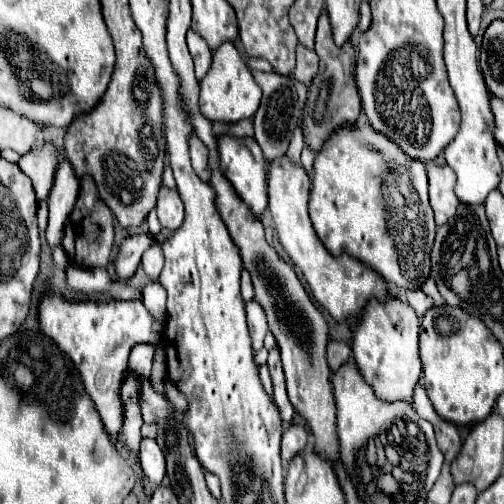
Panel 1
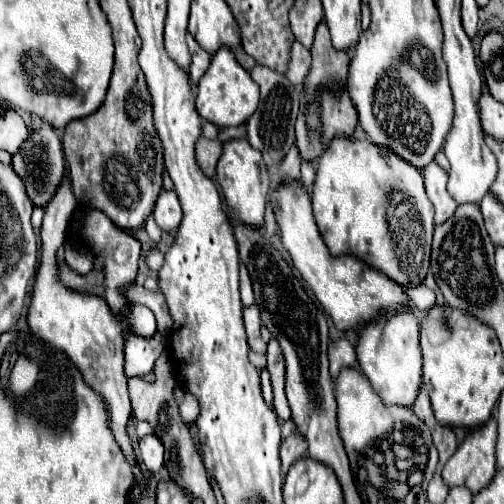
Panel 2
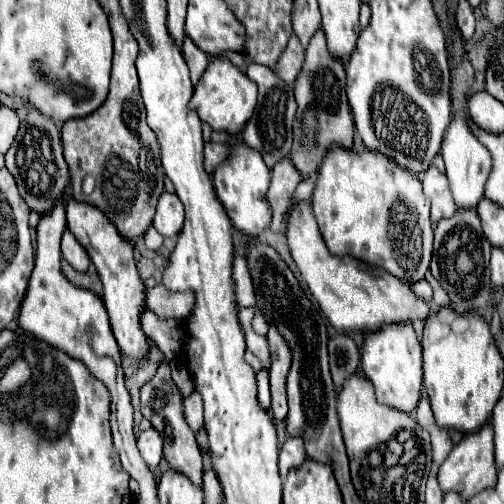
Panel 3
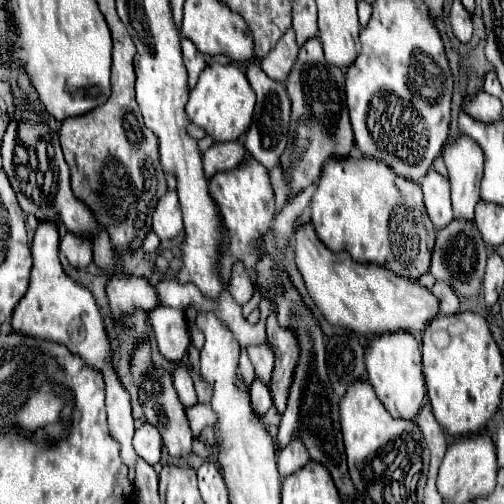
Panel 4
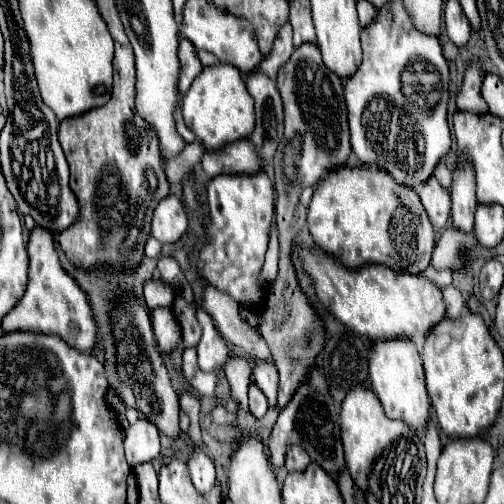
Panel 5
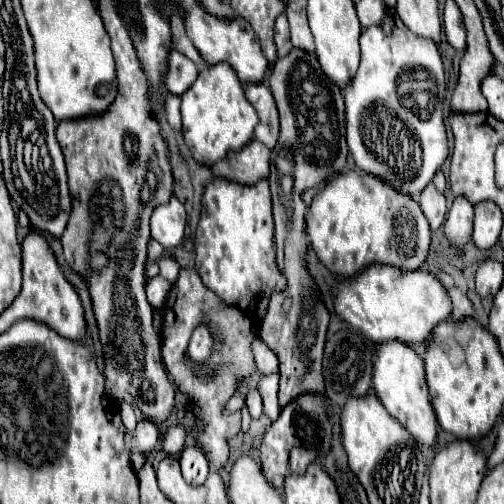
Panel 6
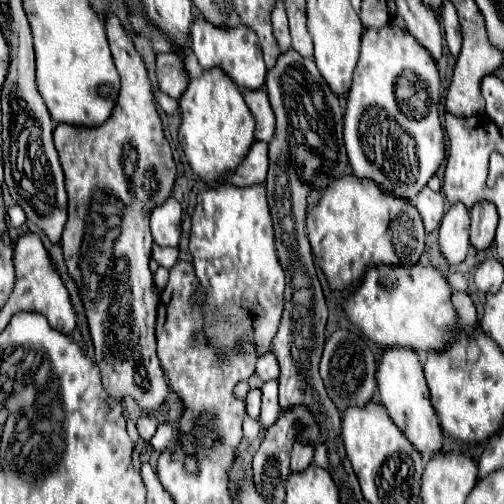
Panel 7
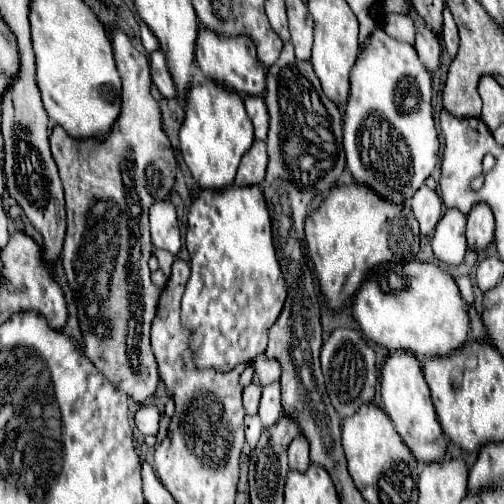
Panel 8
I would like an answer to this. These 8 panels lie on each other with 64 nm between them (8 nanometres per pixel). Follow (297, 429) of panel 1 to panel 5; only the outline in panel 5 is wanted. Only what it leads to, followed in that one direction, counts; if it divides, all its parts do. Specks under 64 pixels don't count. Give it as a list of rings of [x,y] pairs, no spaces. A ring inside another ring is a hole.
[[[292,444],[286,452],[286,466],[284,466],[284,472],[304,472],[306,466],[310,464],[310,456],[306,454],[304,448],[300,448],[298,444]]]

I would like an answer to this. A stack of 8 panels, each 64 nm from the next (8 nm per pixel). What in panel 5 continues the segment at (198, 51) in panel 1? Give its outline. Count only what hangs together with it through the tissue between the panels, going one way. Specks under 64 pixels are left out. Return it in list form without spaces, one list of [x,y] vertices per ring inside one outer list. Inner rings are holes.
[[[180,40],[178,46],[178,60],[180,60],[180,76],[178,76],[178,92],[186,94],[192,80],[198,76],[202,70],[200,60],[194,54],[194,46],[188,40]]]

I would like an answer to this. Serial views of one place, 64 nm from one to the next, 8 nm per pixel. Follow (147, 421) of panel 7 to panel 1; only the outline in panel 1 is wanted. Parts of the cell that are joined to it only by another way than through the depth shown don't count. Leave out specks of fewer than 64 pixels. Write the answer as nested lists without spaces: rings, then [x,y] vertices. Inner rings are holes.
[[[144,438],[140,442],[140,464],[142,464],[142,470],[146,472],[146,478],[152,484],[162,482],[162,478],[166,476],[166,460],[164,460],[164,452],[156,444],[156,440]]]

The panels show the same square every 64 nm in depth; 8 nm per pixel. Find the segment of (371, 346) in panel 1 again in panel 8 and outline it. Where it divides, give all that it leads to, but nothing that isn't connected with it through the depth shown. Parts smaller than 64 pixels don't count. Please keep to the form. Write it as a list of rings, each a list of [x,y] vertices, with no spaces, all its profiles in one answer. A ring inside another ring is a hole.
[[[392,352],[388,356],[388,360],[384,362],[384,368],[382,368],[380,392],[382,392],[382,402],[384,402],[386,414],[394,422],[396,432],[400,434],[404,444],[410,448],[414,458],[424,464],[442,462],[442,458],[446,454],[444,432],[438,424],[434,406],[430,400],[430,390],[424,380],[420,362],[410,352]]]

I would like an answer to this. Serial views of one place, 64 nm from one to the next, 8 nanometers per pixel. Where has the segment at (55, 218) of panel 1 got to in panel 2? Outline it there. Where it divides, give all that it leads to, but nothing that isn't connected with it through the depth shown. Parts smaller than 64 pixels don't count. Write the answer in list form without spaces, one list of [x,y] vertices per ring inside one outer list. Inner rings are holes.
[[[64,178],[56,196],[44,208],[44,220],[40,226],[42,254],[40,254],[40,264],[38,264],[36,278],[34,278],[34,288],[32,288],[26,322],[34,334],[38,334],[42,340],[50,342],[54,348],[62,350],[64,354],[68,354],[68,358],[80,368],[86,382],[92,388],[96,388],[100,392],[100,396],[106,400],[106,408],[110,414],[110,422],[108,422],[110,430],[126,458],[126,464],[132,470],[134,480],[144,488],[146,478],[138,466],[138,458],[134,454],[134,446],[128,436],[128,420],[132,416],[132,406],[130,406],[130,396],[128,396],[128,378],[124,374],[124,332],[132,330],[138,336],[152,338],[158,332],[156,318],[150,308],[138,306],[138,304],[132,304],[128,308],[128,312],[124,314],[124,318],[114,318],[104,298],[68,290],[60,282],[56,252],[62,246],[62,242],[66,240],[70,216],[72,216],[76,204],[78,202],[70,190],[70,180]]]

